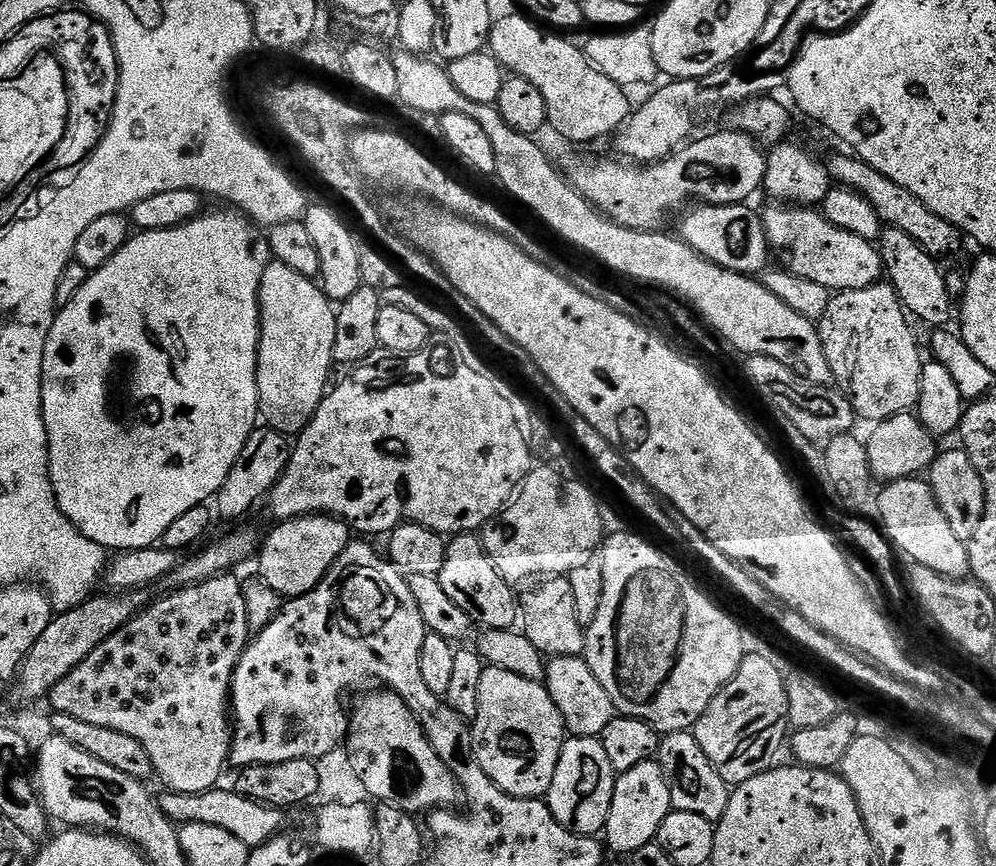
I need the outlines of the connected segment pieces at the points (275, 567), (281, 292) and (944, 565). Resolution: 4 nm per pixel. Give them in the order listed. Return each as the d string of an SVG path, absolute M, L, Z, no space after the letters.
M327 514L295 516L293 520L277 523L275 527L268 537L263 537L258 549L258 576L282 598L295 598L313 592L330 566L334 566L338 554L342 554L350 542L349 525L338 517Z
M270 262L260 283L260 349L258 350L258 398L267 427L295 438L314 418L329 391L328 375L334 369L332 351L336 333L333 301L313 277L298 274L290 266Z
M924 478L894 480L883 485L880 492L880 520L882 531L893 549L908 555L914 564L930 566L938 574L951 580L963 580L970 573L968 545L958 534L954 534L942 506L938 506L932 485Z

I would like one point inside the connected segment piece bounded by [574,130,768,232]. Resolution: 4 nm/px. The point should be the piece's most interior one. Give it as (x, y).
(727, 168)

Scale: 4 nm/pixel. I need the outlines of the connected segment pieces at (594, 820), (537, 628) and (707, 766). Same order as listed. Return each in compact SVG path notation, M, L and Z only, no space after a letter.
M572 736L565 739L554 770L554 782L546 797L547 806L556 821L576 836L603 833L610 814L610 802L614 798L617 775L597 737Z
M567 575L541 579L532 587L536 586L518 600L518 616L524 636L530 638L530 642L534 642L534 646L546 658L583 657L586 629L578 622L578 614L574 614L574 590L570 590Z
M691 731L667 733L660 741L658 763L670 786L670 798L675 811L702 814L702 818L713 822L719 822L722 814L726 814L730 786L718 774L718 770L714 770L710 758L706 758Z

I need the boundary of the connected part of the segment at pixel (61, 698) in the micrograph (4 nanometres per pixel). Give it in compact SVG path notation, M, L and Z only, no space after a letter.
M225 574L222 576L212 576L201 584L189 584L183 588L169 591L168 596L161 600L153 599L143 612L139 612L128 624L123 624L120 629L98 650L94 650L86 659L81 662L62 682L58 682L52 687L50 701L52 708L61 712L64 716L78 718L78 722L90 722L94 726L102 726L108 730L118 730L118 734L130 734L130 738L138 738L142 742L142 750L150 754L152 771L165 785L169 792L178 794L202 794L217 787L221 783L220 775L224 772L224 764L229 763L232 750L232 724L230 723L230 693L232 691L232 679L236 664L240 661L240 656L244 653L250 639L250 629L246 618L246 598L244 597L244 584L235 580L235 575Z

